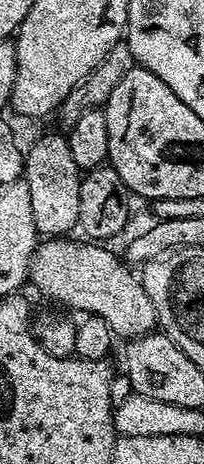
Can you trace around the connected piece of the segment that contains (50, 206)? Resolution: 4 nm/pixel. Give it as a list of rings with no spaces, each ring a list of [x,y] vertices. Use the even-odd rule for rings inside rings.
[[[64,134],[45,135],[34,141],[23,155],[23,177],[31,189],[31,213],[41,237],[65,237],[79,221],[79,189],[83,172],[71,157],[71,145]]]

